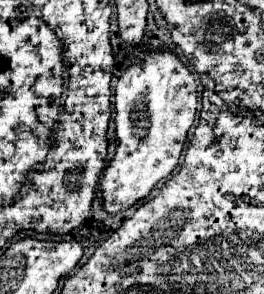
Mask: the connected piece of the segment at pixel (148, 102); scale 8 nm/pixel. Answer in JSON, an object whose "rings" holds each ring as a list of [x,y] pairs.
{"rings":[[[151,50],[143,60],[121,72],[115,88],[115,132],[119,146],[101,178],[105,212],[115,216],[131,208],[175,170],[198,105],[192,72],[169,50]]]}

